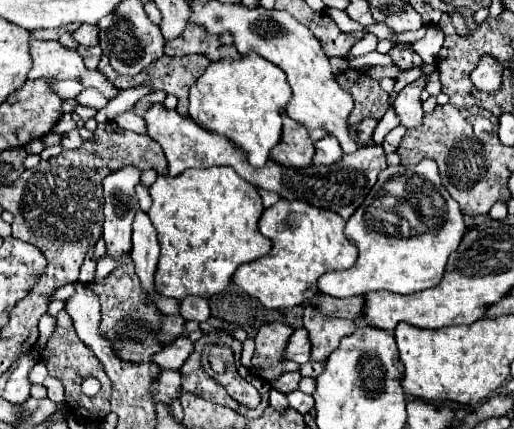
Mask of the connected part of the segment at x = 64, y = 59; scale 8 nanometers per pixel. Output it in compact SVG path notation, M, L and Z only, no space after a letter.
M31 38L31 56L33 56L33 68L29 70L29 80L49 80L49 82L59 82L59 80L69 80L77 78L81 80L83 86L93 86L97 88L107 100L113 100L119 90L101 74L101 72L91 72L85 68L81 56L77 50L63 48L57 40L55 42L39 42Z

